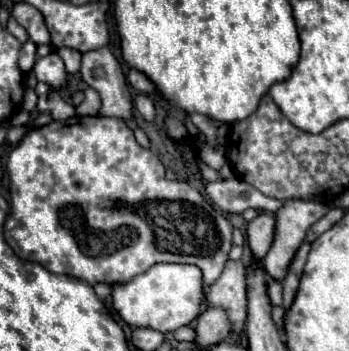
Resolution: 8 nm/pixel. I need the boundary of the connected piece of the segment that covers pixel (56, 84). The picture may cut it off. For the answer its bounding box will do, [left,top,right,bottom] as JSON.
[34,53,68,91]

